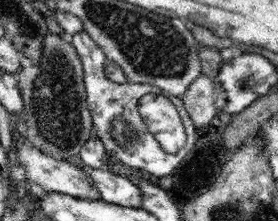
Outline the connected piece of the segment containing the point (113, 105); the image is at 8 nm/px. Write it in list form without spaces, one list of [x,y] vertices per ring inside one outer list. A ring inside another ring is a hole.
[[[84,30],[75,33],[71,39],[71,44],[79,58],[84,69],[84,84],[87,89],[88,108],[92,112],[93,131],[97,133],[104,142],[104,148],[117,161],[127,167],[136,170],[145,170],[147,173],[158,178],[163,178],[175,172],[175,167],[183,161],[183,157],[193,149],[197,141],[197,127],[193,124],[189,112],[185,109],[183,97],[181,94],[168,93],[160,87],[149,85],[148,83],[115,83],[107,78],[104,70],[105,54],[101,48],[93,41],[93,38]],[[156,92],[165,96],[175,104],[179,115],[181,116],[186,131],[186,144],[177,152],[169,153],[165,151],[155,136],[149,132],[146,123],[141,119],[141,114],[137,111],[137,101],[149,93]]]

